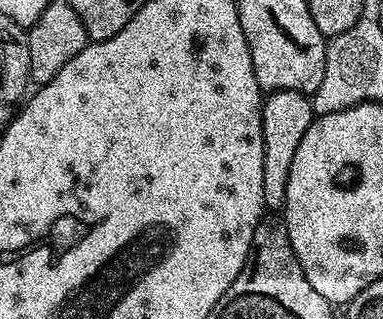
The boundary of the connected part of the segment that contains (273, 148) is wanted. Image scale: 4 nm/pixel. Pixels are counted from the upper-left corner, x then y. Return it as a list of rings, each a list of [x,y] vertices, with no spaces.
[[[293,90],[271,91],[261,105],[263,120],[263,202],[265,209],[270,212],[281,211],[285,204],[286,183],[290,176],[290,167],[294,162],[294,155],[302,137],[306,134],[315,113],[311,99]]]

